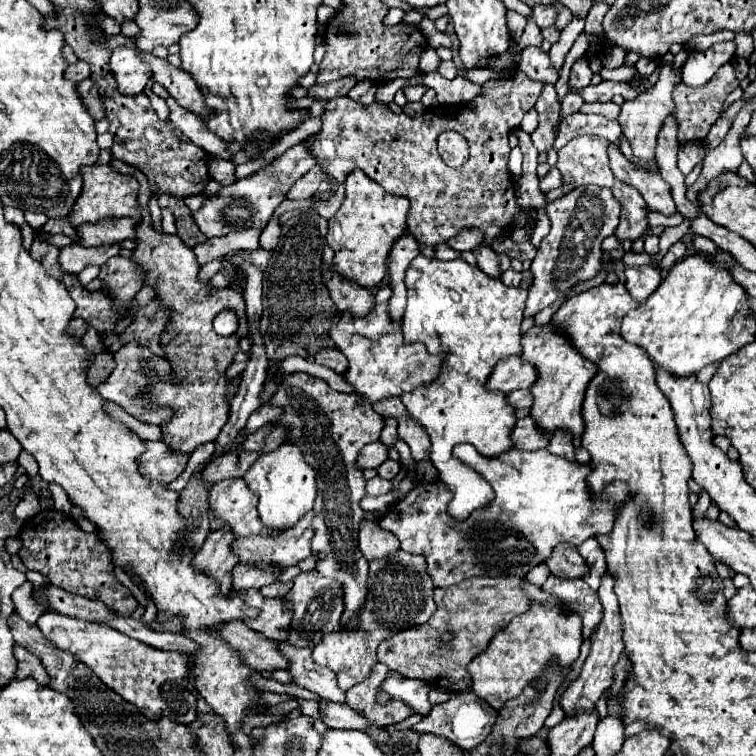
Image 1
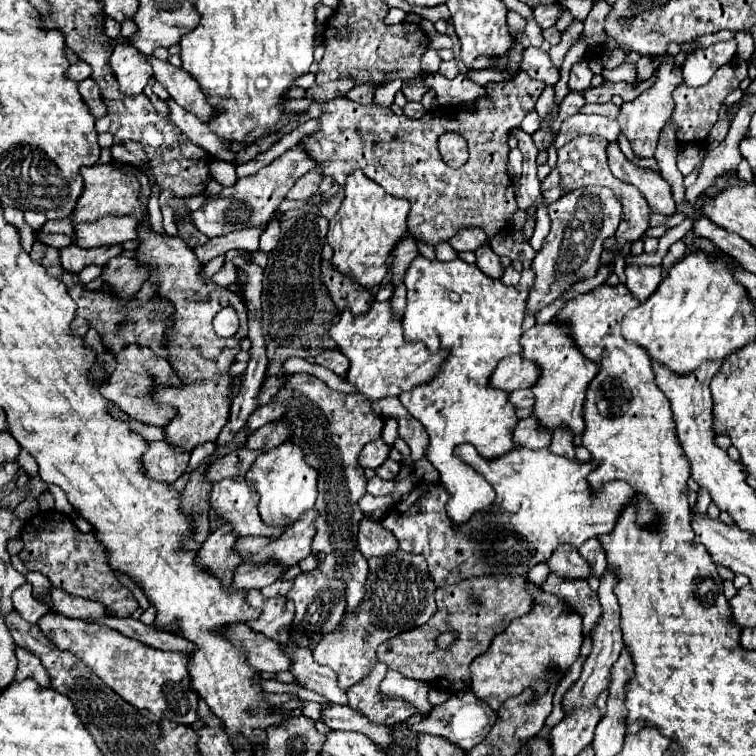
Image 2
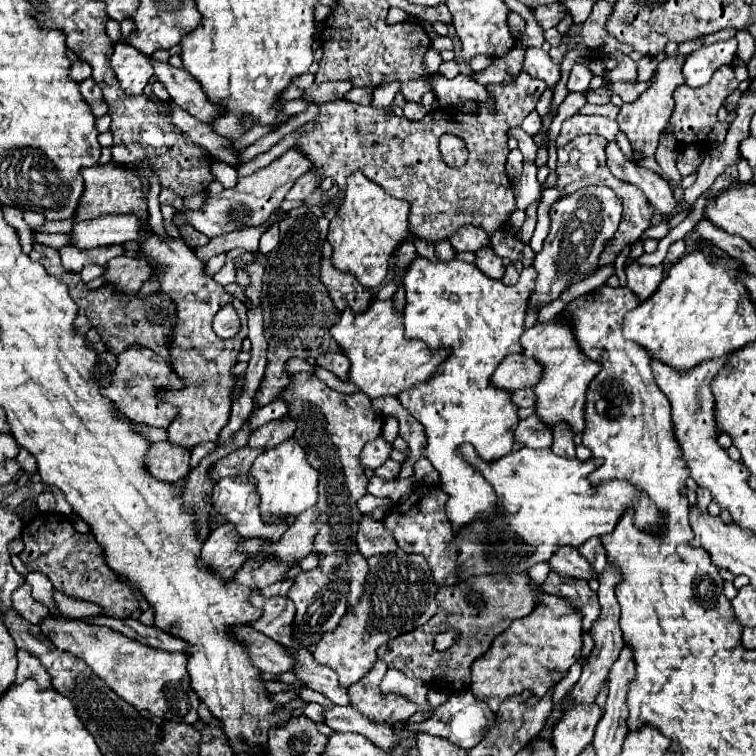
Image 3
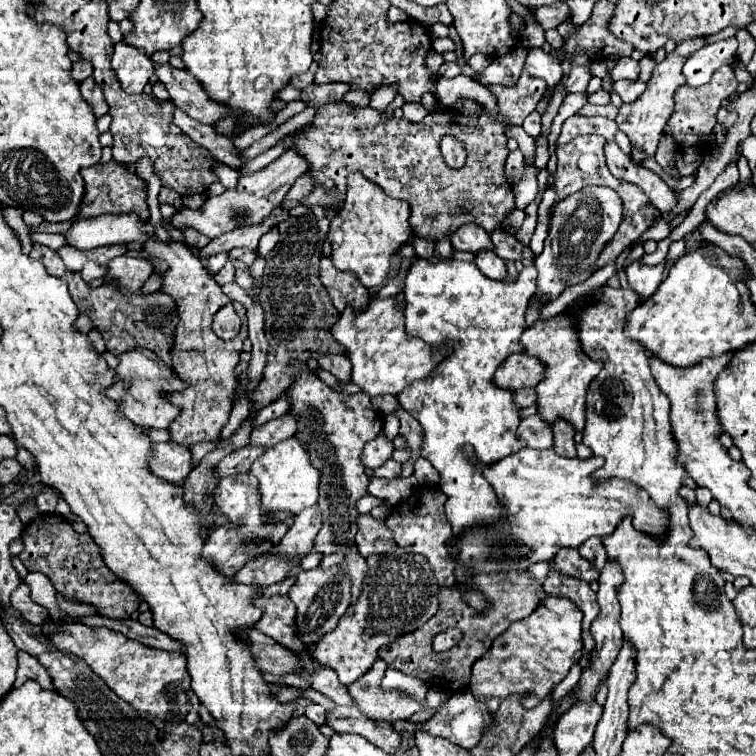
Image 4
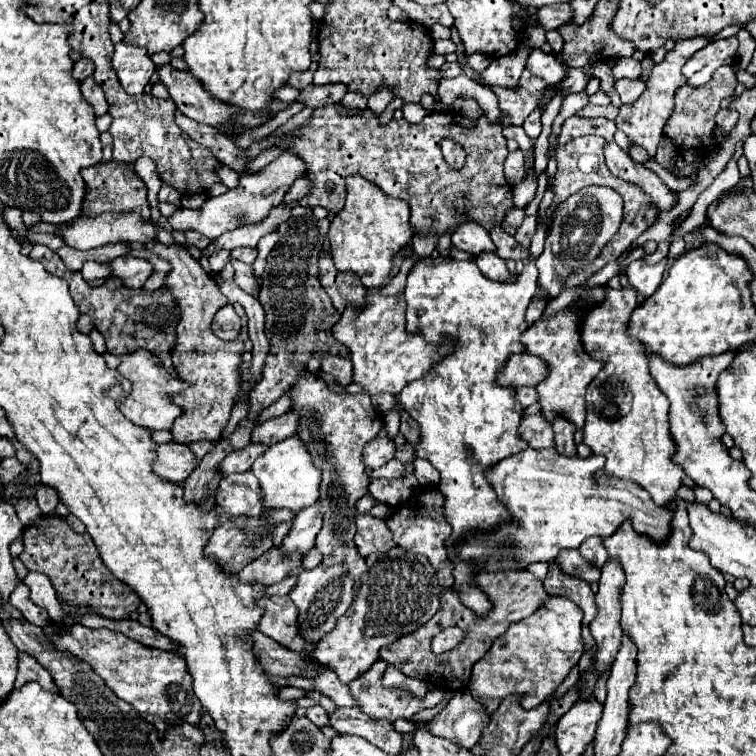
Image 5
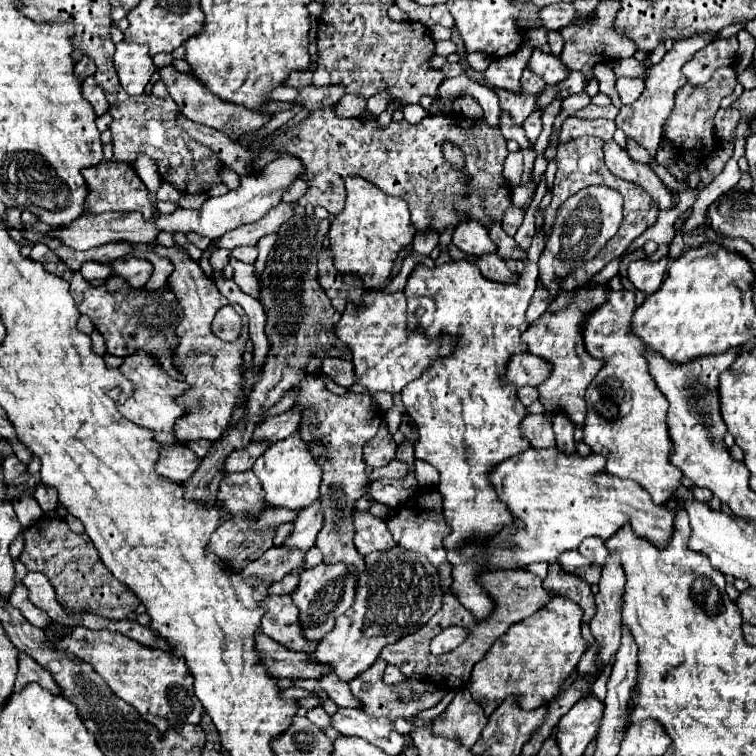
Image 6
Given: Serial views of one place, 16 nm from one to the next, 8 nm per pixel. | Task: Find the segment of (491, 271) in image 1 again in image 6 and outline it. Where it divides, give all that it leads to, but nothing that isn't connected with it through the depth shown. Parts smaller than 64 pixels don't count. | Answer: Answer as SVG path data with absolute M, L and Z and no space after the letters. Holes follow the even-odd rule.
M484 254L484 256L478 256L476 260L476 266L480 268L480 272L488 278L488 280L494 280L494 282L504 282L504 284L510 284L510 282L516 282L516 274L512 274L506 266L506 260L502 260L498 254Z

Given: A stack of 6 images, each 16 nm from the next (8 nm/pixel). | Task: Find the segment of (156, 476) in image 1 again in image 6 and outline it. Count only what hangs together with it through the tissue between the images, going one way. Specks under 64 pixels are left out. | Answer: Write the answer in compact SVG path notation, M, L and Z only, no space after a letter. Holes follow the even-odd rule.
M184 444L160 446L160 456L154 464L156 472L172 482L184 482L198 468L196 454Z

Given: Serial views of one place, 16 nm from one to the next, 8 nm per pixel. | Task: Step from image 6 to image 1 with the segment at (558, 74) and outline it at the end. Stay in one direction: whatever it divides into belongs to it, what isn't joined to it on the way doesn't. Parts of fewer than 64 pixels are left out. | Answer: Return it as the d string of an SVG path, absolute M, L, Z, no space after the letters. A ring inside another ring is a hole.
M526 46L520 52L518 70L524 72L530 80L540 80L540 82L546 82L546 84L558 80L558 72L554 70L548 54L542 48L536 48L536 46Z

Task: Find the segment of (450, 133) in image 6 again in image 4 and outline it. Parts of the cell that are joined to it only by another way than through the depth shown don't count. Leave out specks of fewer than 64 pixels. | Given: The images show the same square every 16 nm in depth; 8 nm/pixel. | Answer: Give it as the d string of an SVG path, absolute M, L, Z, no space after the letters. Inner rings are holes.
M522 72L520 78L516 80L516 84L512 84L512 86L498 86L498 84L488 86L488 90L498 100L498 114L496 116L490 116L486 108L480 108L478 116L462 114L456 108L444 108L444 112L442 110L430 112L422 122L408 122L406 118L396 118L396 116L384 118L384 110L374 110L370 106L352 106L352 104L348 104L344 100L324 104L322 108L318 108L318 114L312 120L314 128L302 132L296 138L296 144L294 144L294 148L310 162L310 172L318 180L318 188L314 188L314 192L308 198L304 198L302 204L304 206L314 206L316 204L316 206L336 206L336 208L340 208L342 200L344 200L344 192L346 192L344 190L346 178L352 172L360 170L368 180L376 182L388 196L406 200L410 204L410 228L412 228L414 236L428 238L428 240L440 240L444 236L452 236L464 224L482 226L488 234L492 234L496 228L502 226L506 216L516 208L514 194L510 190L510 182L508 182L508 178L504 174L504 162L506 162L508 152L510 152L508 146L506 146L508 138L506 138L504 132L510 126L520 126L522 124L522 120L536 108L538 100L546 92L546 88L548 86L544 84L544 80L532 78L532 76L528 76L528 72ZM460 130L464 134L460 138L464 138L468 160L466 160L466 164L462 168L454 170L454 168L448 168L444 164L444 160L440 156L440 150L438 150L438 144L440 144L442 136L460 134ZM326 178L330 178L336 184L338 194L328 196L324 192L324 188L320 188Z

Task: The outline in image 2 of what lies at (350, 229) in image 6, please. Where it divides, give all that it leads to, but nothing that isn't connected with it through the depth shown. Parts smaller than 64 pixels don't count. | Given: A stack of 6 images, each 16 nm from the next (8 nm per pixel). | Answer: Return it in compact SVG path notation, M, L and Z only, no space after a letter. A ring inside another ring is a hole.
M356 170L346 180L346 198L336 212L334 220L330 220L328 228L328 244L334 250L332 264L338 272L354 278L364 288L380 286L384 276L388 274L388 256L394 244L406 236L406 216L410 210L410 202L406 198L396 198L384 192L374 180L364 176L364 172Z

